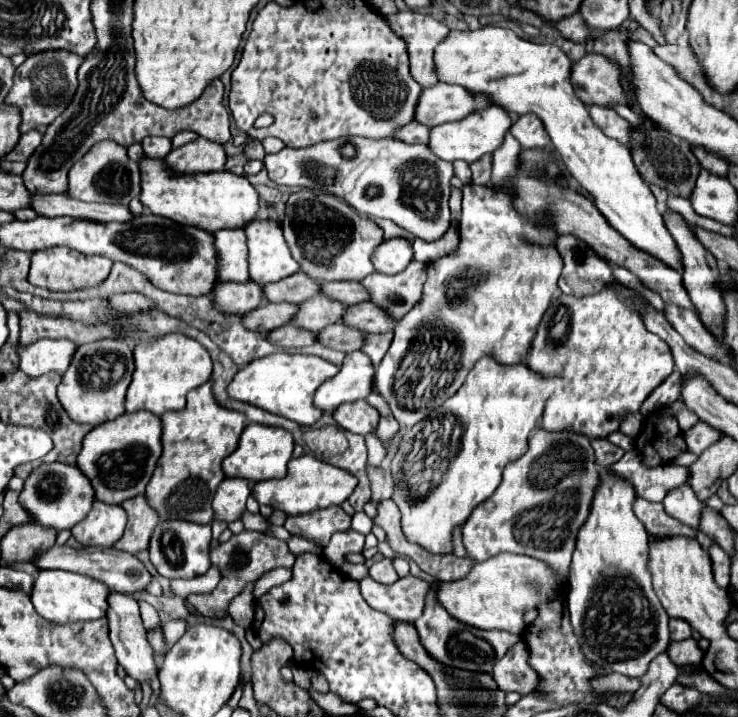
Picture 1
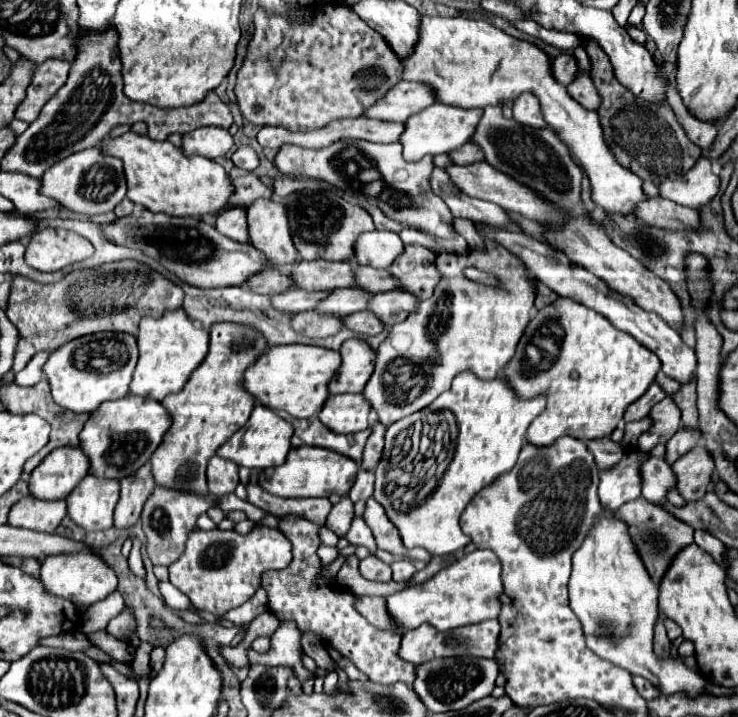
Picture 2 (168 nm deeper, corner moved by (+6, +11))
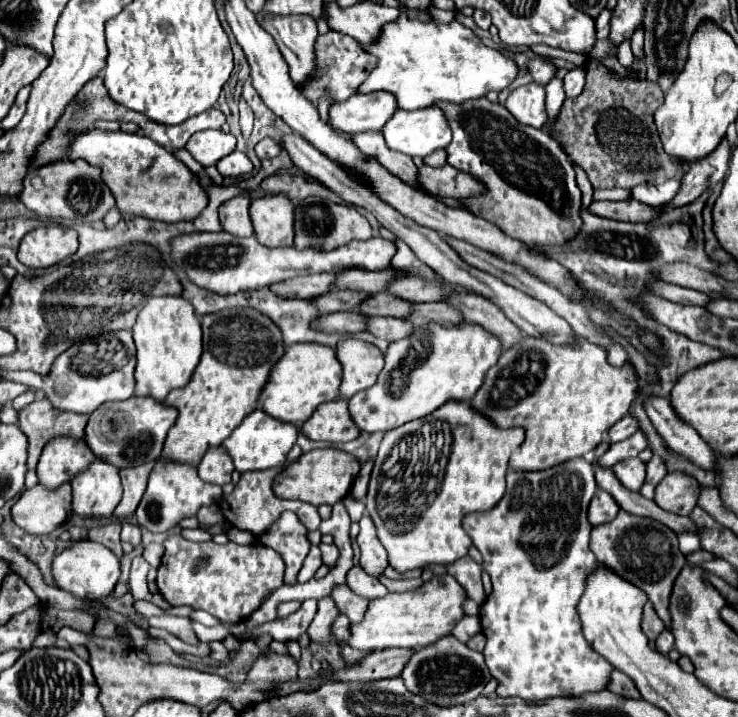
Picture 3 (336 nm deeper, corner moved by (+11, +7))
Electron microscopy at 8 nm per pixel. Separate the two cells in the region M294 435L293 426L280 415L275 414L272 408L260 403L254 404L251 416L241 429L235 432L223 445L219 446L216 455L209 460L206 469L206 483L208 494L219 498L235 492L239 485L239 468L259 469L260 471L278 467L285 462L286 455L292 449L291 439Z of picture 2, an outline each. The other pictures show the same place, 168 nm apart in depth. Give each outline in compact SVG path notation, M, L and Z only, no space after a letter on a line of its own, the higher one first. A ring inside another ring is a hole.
M260 403L254 404L251 416L241 429L235 432L223 445L217 448L216 454L223 459L233 461L237 466L260 471L278 467L285 462L286 455L292 449L291 439L294 435L293 426L280 415L275 414L272 408Z
M217 454L209 460L206 469L208 494L219 498L235 492L239 485L239 468L233 461L228 461Z

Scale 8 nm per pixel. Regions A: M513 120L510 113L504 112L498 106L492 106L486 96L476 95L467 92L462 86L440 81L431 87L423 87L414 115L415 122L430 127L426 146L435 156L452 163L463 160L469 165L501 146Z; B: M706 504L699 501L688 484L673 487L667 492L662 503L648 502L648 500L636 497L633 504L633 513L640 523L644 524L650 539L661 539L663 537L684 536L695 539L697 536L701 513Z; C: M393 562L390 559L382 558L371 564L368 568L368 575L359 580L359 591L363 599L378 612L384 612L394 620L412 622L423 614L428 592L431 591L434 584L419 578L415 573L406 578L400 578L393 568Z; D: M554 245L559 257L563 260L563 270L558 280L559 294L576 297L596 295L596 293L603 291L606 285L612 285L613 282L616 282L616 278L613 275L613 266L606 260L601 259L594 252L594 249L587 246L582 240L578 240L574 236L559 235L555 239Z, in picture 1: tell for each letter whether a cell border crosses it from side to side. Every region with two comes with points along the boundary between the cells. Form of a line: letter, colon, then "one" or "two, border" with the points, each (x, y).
A: two, border (491, 105), (472, 111), (458, 120), (439, 123), (430, 128)
B: two, border (662, 503), (663, 508), (670, 515), (697, 529)
C: two, border (368, 576), (381, 583), (392, 583), (399, 578)
D: one

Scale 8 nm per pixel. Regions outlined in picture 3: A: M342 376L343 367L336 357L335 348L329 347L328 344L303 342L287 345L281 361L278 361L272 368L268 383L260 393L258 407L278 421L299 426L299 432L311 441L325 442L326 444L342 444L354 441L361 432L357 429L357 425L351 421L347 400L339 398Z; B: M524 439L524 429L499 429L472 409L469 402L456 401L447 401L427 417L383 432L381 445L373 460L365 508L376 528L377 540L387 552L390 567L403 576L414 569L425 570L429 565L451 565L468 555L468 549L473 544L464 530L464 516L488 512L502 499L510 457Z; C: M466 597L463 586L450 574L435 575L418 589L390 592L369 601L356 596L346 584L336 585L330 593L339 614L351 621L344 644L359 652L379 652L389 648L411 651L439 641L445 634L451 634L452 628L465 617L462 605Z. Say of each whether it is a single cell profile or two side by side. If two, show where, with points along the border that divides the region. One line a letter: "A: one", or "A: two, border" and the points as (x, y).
A: two, border (338, 398), (321, 403), (299, 426)
B: one
C: two, border (368, 601), (360, 620), (351, 622)

